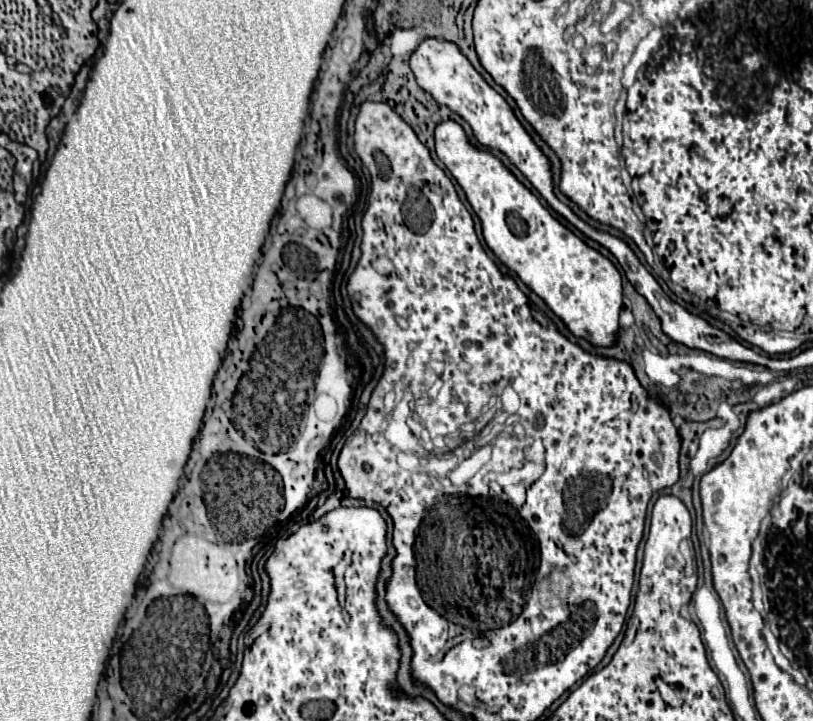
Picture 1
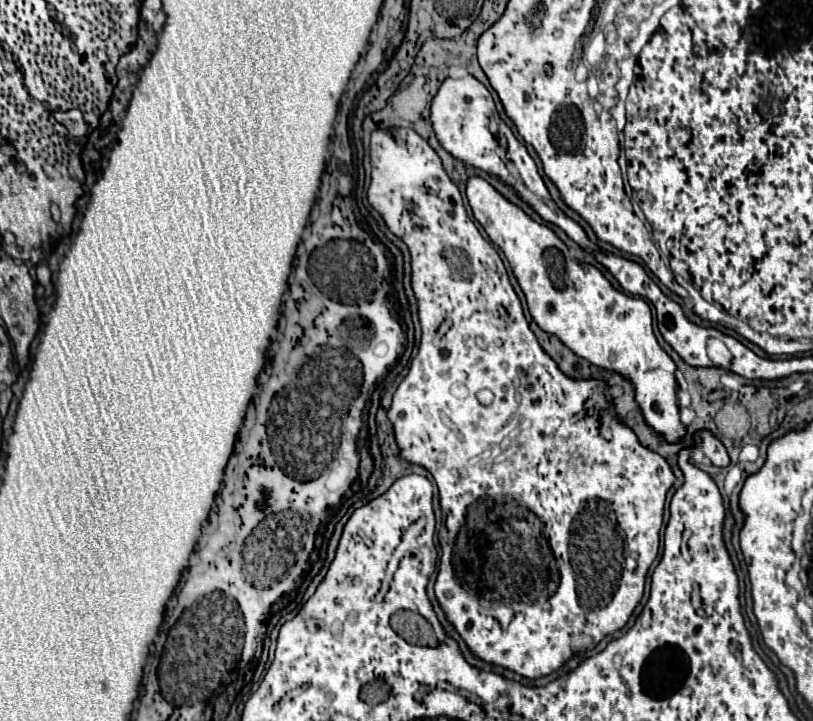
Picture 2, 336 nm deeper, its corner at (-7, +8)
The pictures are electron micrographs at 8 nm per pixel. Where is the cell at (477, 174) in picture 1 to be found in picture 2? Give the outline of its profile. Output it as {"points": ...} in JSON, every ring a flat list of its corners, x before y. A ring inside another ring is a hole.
{"points":[[471,175,467,179,467,199,473,209,475,219,481,223,489,239,503,251,507,257,513,275,517,277,525,297,527,307,535,323,551,333,557,335,575,355,587,359,593,365,599,365,603,369,613,369,625,377,631,379,635,385,635,399,645,415,645,421,659,433,667,437,667,441,679,441,685,435,685,425,679,421,679,409,677,409,677,391,675,391,675,363,673,359,661,349,653,335,653,319,651,309,641,297,631,297,621,291,617,291,607,277,589,263,579,263,569,257,569,247,543,223,533,221,521,207,505,199,489,181,485,181,479,175]]}

